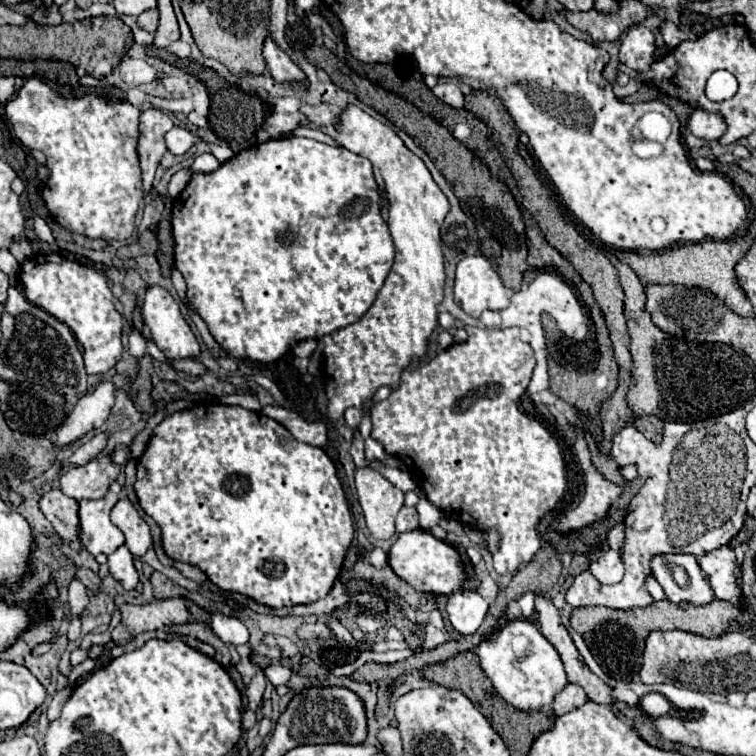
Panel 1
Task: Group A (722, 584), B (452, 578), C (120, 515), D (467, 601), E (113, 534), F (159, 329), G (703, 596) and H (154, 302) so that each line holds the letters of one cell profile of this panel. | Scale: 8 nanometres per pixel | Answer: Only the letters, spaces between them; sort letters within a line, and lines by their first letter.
A
B
C
D
E
F H
G

